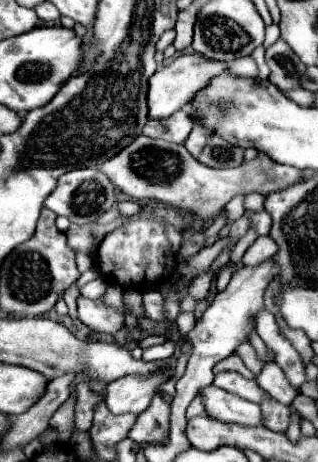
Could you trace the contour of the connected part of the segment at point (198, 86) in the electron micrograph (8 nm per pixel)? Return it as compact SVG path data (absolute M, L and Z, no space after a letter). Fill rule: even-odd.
M179 55L177 59L173 59L169 65L165 65L163 69L159 69L149 79L149 91L147 91L149 117L151 119L165 119L165 117L173 115L175 111L183 109L197 91L201 91L203 87L207 87L207 83L215 75L223 73L225 69L227 69L227 65L221 63L221 61L211 61L211 59L201 57L201 55Z

